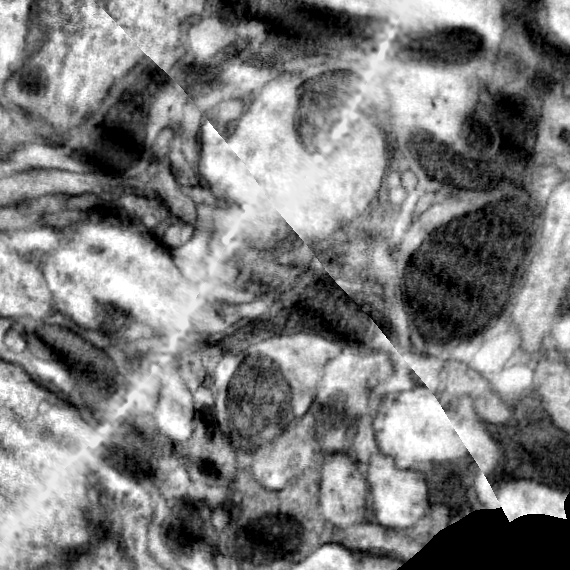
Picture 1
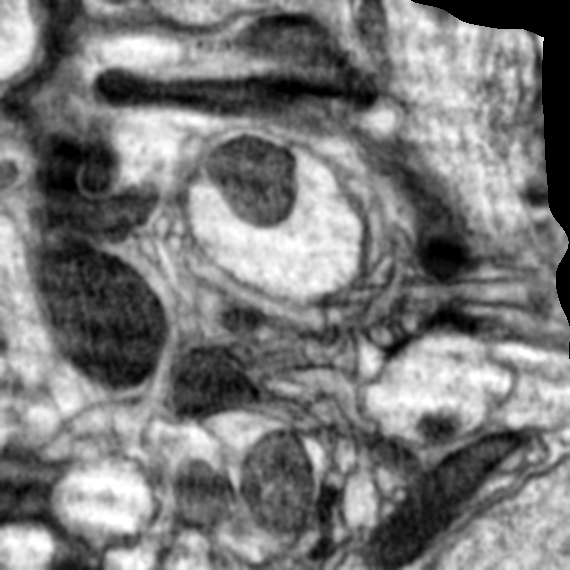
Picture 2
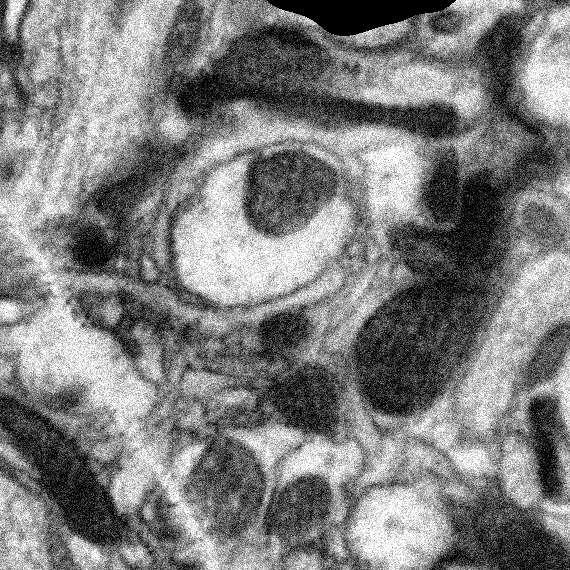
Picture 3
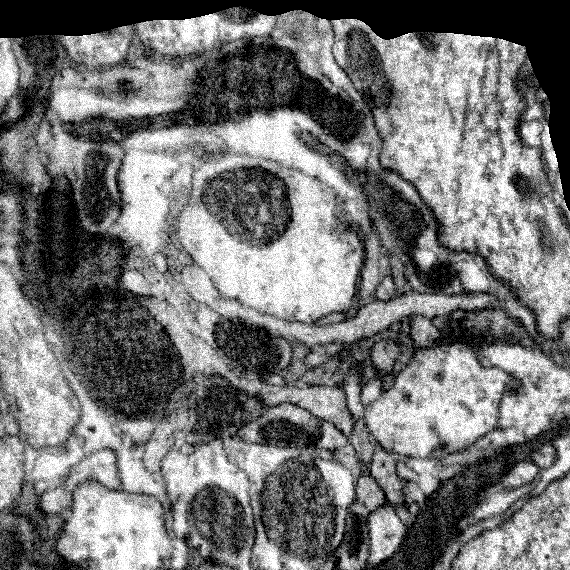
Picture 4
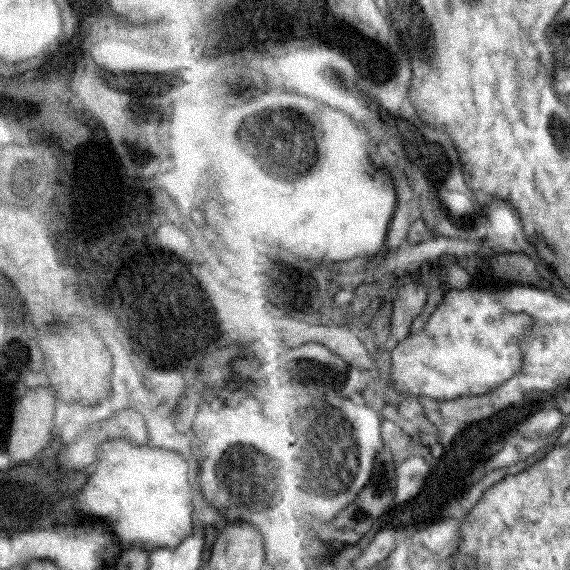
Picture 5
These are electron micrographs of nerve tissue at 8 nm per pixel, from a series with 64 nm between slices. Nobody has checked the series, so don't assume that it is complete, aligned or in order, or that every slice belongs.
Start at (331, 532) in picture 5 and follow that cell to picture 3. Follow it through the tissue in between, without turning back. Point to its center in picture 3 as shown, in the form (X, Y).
(186, 555)

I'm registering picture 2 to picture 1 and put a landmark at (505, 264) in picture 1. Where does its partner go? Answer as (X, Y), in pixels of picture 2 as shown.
(61, 302)

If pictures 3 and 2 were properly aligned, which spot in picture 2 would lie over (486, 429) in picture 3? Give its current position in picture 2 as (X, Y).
(26, 390)

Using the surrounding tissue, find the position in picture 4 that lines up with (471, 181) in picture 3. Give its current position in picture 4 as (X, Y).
(67, 184)

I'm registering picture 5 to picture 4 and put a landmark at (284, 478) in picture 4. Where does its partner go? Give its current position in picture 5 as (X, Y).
(308, 416)

